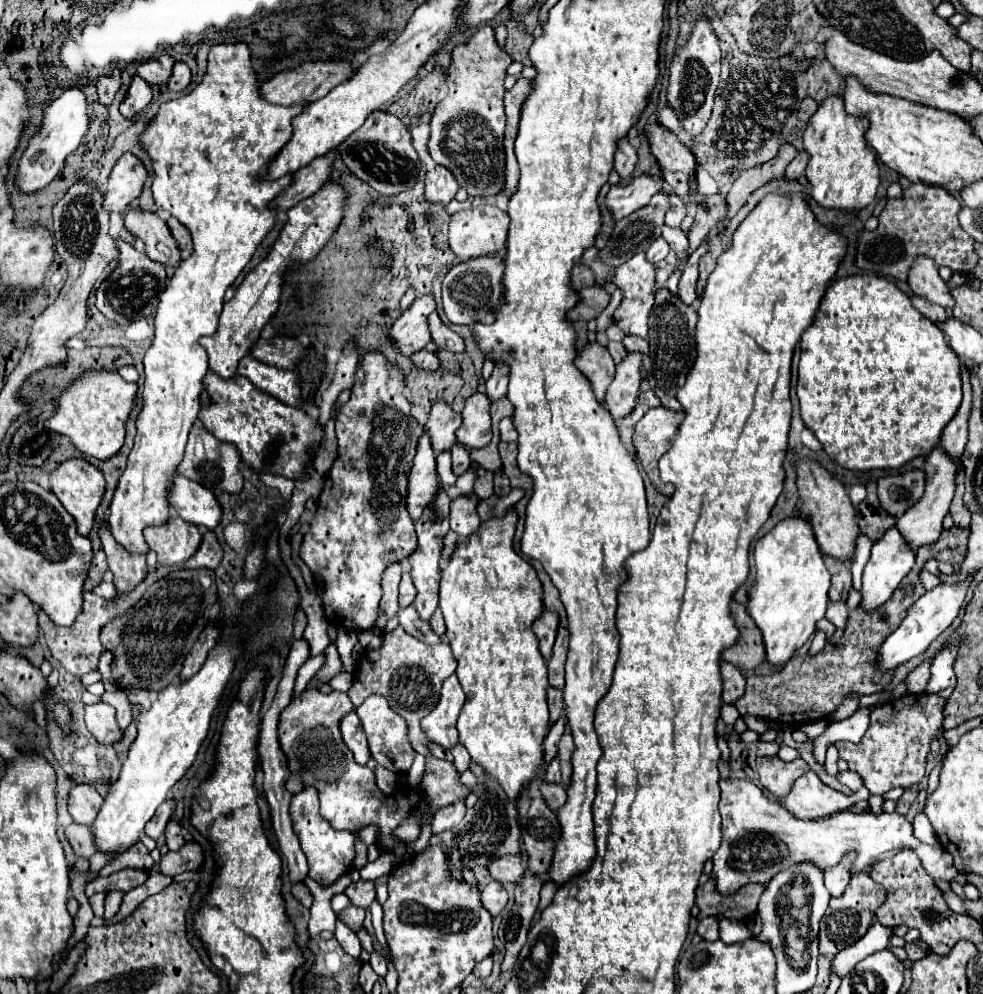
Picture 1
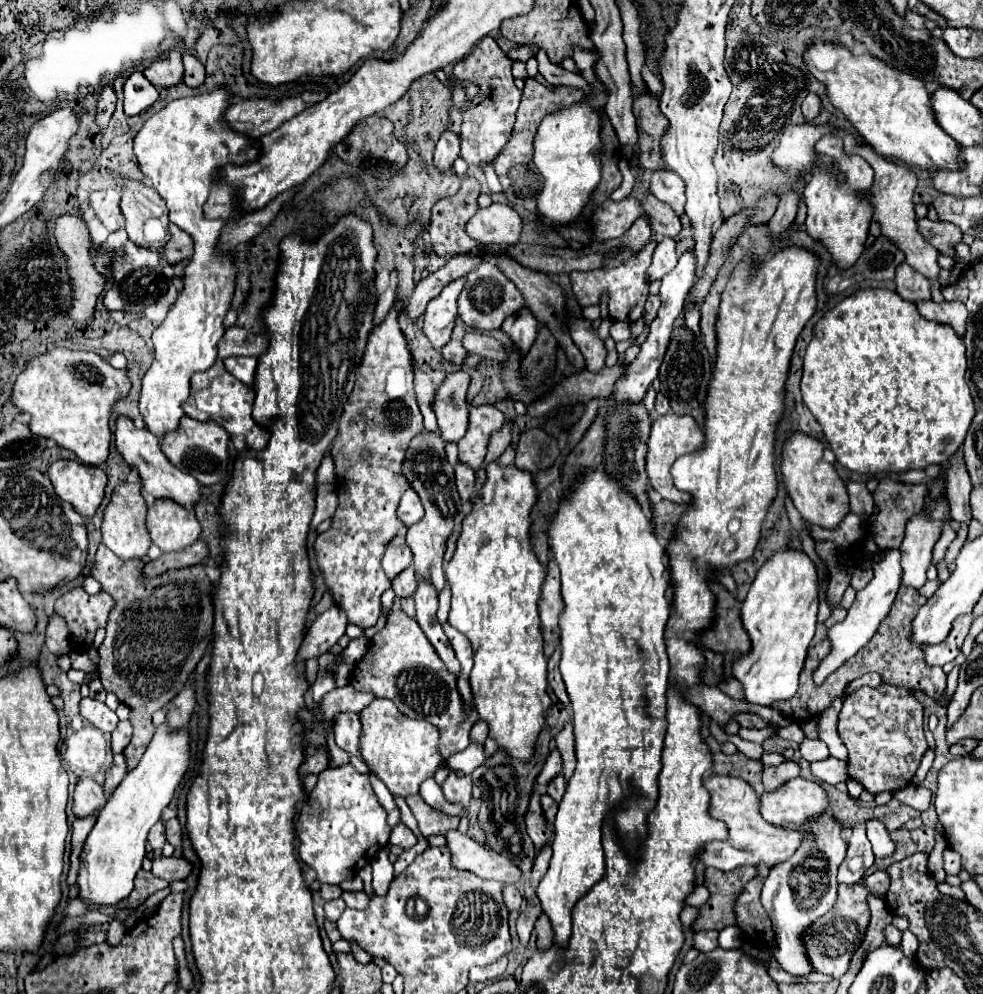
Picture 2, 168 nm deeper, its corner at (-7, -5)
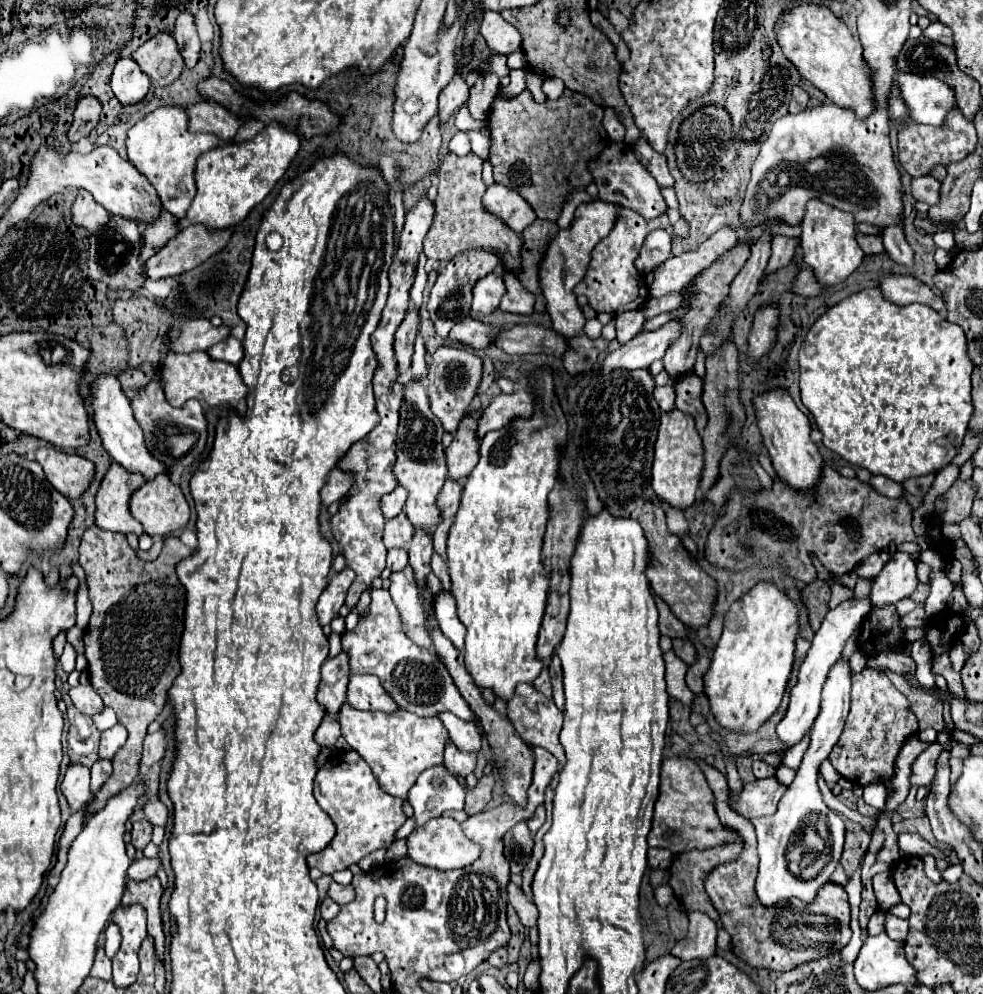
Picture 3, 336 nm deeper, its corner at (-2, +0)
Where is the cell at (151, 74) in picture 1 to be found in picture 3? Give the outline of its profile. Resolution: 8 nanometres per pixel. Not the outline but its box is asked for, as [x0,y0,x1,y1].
[131,32,185,86]

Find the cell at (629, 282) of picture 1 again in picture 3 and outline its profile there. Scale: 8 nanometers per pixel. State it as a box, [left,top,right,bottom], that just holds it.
[575,208,671,316]

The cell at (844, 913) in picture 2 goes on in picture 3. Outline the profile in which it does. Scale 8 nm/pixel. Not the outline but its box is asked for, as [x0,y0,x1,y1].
[695,758,851,972]

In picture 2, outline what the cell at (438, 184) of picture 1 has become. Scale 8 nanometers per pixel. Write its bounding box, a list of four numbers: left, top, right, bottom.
[434,131,460,171]

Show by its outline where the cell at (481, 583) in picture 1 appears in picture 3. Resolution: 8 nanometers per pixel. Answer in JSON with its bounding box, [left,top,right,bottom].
[447,368,567,702]

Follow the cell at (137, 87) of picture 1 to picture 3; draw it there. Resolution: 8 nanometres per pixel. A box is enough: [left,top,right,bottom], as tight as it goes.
[111,58,149,106]

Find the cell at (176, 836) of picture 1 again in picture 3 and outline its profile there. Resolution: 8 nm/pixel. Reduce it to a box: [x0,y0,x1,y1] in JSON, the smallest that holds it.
[143,800,169,828]

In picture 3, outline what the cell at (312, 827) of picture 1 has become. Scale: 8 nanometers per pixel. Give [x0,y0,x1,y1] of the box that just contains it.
[307,752,405,874]

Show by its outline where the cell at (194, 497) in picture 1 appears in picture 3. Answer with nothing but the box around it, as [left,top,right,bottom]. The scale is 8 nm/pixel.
[93,376,169,480]

